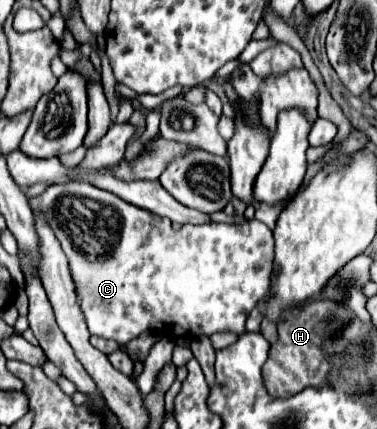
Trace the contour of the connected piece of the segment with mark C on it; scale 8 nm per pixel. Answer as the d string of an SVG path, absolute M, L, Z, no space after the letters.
M73 180L69 184L49 186L41 196L31 198L31 208L47 214L47 220L69 258L81 310L89 332L127 344L145 330L169 332L179 336L199 336L215 332L245 332L247 314L269 292L269 274L273 262L273 234L259 220L247 224L185 224L177 232L167 218L137 208L113 192L89 182Z

